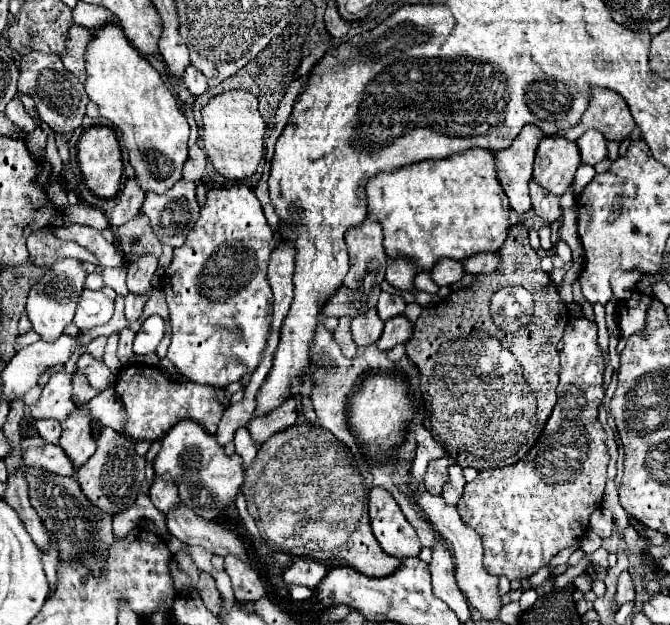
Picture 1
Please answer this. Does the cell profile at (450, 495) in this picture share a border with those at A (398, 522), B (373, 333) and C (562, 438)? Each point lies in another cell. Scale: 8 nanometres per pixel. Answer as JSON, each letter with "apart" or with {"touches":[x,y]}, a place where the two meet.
{"A":"apart","B":"apart","C":{"touches":[461,494]}}

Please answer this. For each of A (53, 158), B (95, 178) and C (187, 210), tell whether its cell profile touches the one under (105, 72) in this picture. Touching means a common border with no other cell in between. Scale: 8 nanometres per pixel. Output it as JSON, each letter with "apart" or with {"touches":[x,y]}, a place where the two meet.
{"A":"apart","B":{"touches":[118,136]},"C":{"touches":[164,192]}}

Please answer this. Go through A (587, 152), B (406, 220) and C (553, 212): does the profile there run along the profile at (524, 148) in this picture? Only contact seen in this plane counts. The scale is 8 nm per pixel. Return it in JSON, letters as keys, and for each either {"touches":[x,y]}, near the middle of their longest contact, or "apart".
{"A":"apart","B":{"touches":[499,181]},"C":{"touches":[529,193]}}

